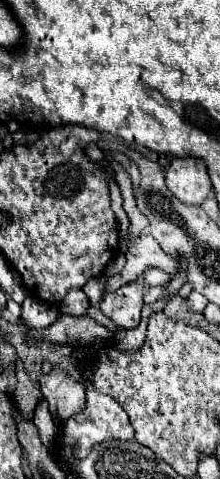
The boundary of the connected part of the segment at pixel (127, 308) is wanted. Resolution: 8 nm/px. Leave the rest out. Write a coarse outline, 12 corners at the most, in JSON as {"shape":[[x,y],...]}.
{"shape":[[143,277],[107,293],[101,311],[133,329],[143,309]]}

